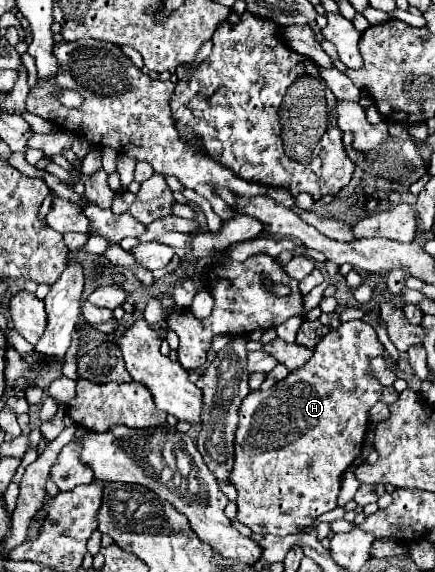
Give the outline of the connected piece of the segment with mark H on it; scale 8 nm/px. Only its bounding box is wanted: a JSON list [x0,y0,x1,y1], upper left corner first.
[230,320,398,536]

